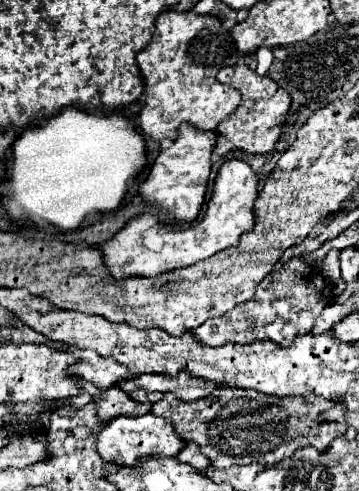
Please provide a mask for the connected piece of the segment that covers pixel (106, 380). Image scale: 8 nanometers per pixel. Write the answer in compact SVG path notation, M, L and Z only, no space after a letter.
M70 347L68 351L82 357L80 363L72 365L72 373L84 381L92 381L100 389L110 389L118 385L120 381L128 381L136 377L122 363L114 359L104 359L96 351L82 351L76 347Z

